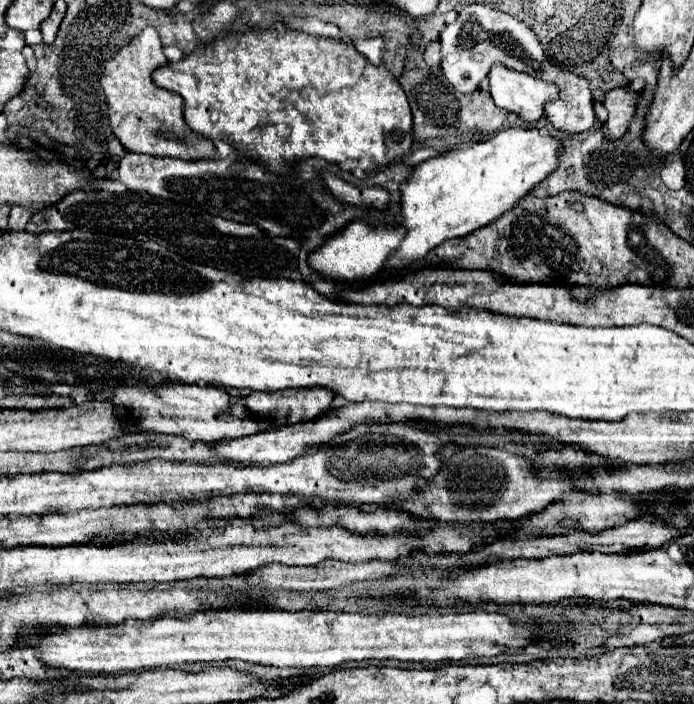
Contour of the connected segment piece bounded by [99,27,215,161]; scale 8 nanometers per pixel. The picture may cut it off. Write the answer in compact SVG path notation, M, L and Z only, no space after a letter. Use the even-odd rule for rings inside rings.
M147 27L131 39L129 45L119 49L103 69L101 87L109 107L109 123L113 135L121 141L127 151L149 153L159 157L177 157L177 159L213 159L215 145L211 141L201 141L195 133L189 131L183 119L183 99L173 91L157 87L151 79L153 69L163 67L167 57L163 55L163 45L153 27Z

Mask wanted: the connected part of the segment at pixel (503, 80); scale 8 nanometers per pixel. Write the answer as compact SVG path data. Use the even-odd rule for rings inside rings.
M493 65L489 71L489 91L497 107L517 113L525 123L535 123L543 117L543 105L559 97L559 89L527 73Z

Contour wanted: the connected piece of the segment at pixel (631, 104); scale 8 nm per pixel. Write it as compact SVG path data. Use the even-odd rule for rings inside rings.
M627 87L613 89L607 93L603 101L603 105L609 111L609 117L603 125L607 139L619 139L629 129L637 111L637 103L639 103L639 93Z

